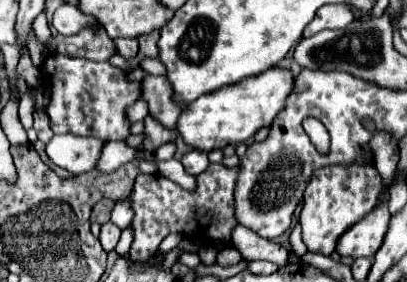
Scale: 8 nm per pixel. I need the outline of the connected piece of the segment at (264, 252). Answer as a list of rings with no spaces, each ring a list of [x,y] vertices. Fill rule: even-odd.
[[[237,225],[233,229],[233,243],[235,247],[241,251],[241,255],[249,261],[253,259],[265,259],[265,261],[273,261],[273,263],[287,263],[287,255],[289,251],[283,249],[283,245],[267,241],[263,237],[259,237],[257,233],[253,233],[251,229]]]

